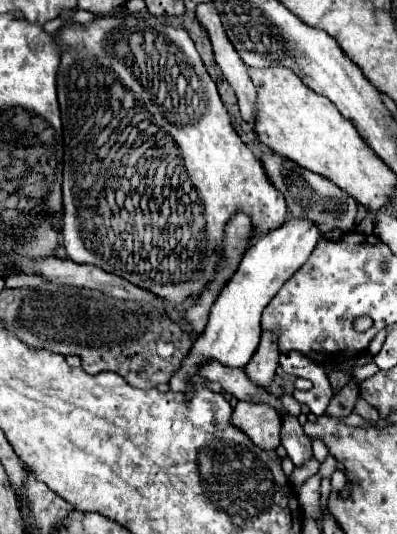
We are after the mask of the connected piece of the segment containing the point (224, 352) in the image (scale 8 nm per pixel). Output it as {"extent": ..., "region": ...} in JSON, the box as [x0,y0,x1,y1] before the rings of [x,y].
{"extent":[170,217,320,391],"region":[[[290,217],[284,225],[254,239],[244,253],[238,271],[210,309],[210,319],[204,333],[194,341],[190,355],[184,359],[180,373],[170,381],[172,391],[192,391],[188,377],[196,373],[196,367],[206,359],[216,359],[226,367],[244,367],[260,345],[260,315],[280,287],[308,261],[310,253],[320,241],[320,227],[306,217]]]}

